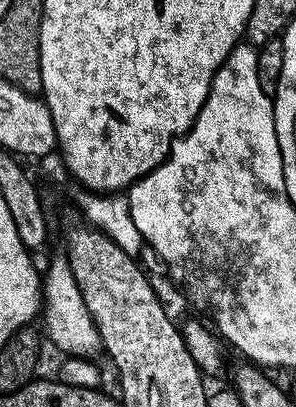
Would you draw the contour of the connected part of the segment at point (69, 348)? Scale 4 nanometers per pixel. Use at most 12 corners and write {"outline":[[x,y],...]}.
{"outline":[[67,257],[42,274],[42,318],[64,354],[57,381],[97,389],[101,349]]}

